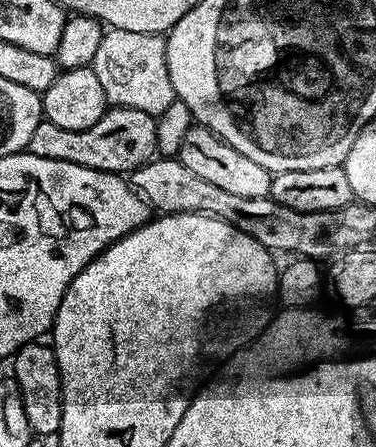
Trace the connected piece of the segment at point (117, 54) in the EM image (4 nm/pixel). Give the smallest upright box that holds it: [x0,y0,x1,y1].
[92,28,176,119]

